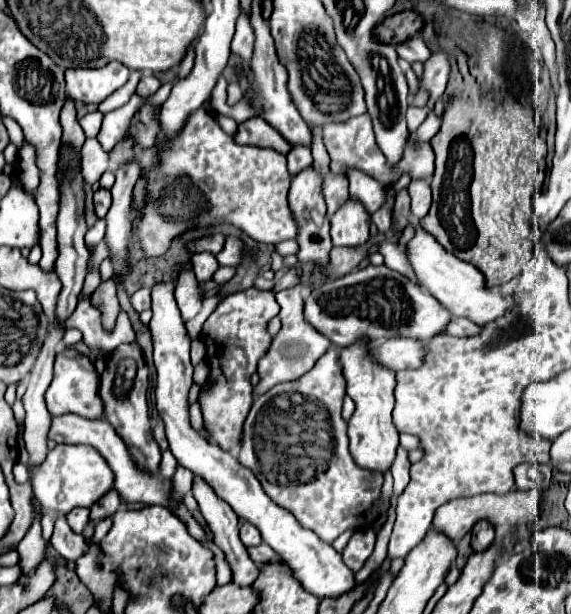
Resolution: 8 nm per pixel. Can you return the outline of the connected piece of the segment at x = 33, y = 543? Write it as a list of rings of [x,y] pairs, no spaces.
[[[32,499],[32,507],[34,507],[36,517],[34,517],[30,529],[26,531],[26,535],[22,537],[22,541],[20,541],[18,547],[16,547],[16,551],[18,551],[18,555],[20,555],[18,567],[22,569],[20,579],[18,579],[16,585],[24,585],[24,573],[30,573],[32,569],[36,569],[36,565],[40,565],[40,561],[44,559],[46,541],[42,539],[42,525],[40,525],[44,507],[42,507],[36,499]]]

